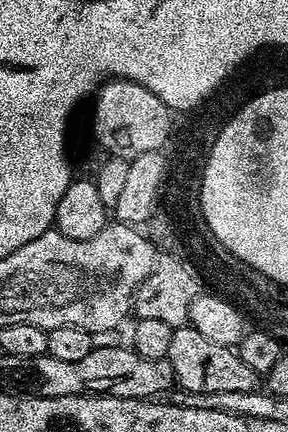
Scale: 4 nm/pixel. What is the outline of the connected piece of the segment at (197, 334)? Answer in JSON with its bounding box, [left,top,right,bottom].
[166,326,260,394]

